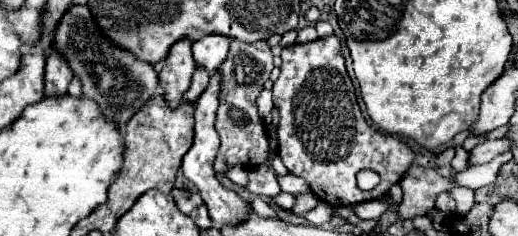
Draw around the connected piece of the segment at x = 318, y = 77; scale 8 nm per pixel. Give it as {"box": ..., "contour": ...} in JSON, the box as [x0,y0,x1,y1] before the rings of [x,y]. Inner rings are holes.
{"box":[273,35,413,207],"contour":[[[329,35],[329,37],[315,39],[315,41],[303,43],[303,45],[295,43],[295,45],[283,49],[281,59],[283,59],[283,63],[281,63],[281,75],[279,75],[279,79],[275,81],[275,85],[273,85],[273,101],[275,101],[275,105],[277,105],[279,111],[281,111],[281,119],[279,119],[279,127],[277,127],[277,135],[279,135],[277,153],[279,153],[281,161],[283,161],[283,165],[285,165],[293,175],[303,177],[303,179],[311,185],[311,191],[313,191],[321,201],[327,201],[327,203],[333,205],[333,207],[357,205],[357,203],[371,201],[371,199],[379,199],[379,197],[387,195],[387,191],[389,191],[397,181],[401,181],[401,177],[403,177],[403,175],[407,173],[407,169],[411,167],[411,163],[413,163],[413,151],[411,151],[411,147],[409,147],[407,143],[403,143],[399,137],[387,137],[385,133],[381,133],[381,131],[377,131],[377,129],[371,129],[371,127],[367,125],[367,121],[363,119],[361,109],[359,109],[357,99],[355,99],[353,83],[351,83],[351,79],[349,79],[349,75],[347,75],[347,69],[345,69],[345,59],[343,59],[343,53],[341,53],[341,43],[339,43],[339,39],[337,39],[335,35]],[[361,169],[373,169],[373,171],[377,171],[377,173],[381,175],[381,183],[379,183],[375,189],[371,189],[371,191],[361,191],[361,189],[357,187],[357,179],[355,179]]]}

